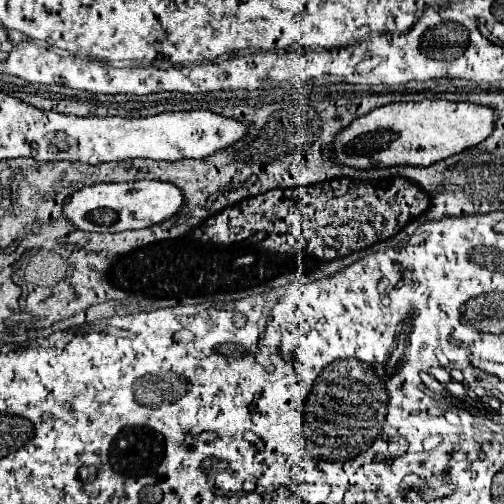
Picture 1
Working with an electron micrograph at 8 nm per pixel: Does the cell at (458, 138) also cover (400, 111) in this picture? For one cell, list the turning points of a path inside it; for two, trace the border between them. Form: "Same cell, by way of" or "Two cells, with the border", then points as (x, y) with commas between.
Same cell, by way of (423, 131)

